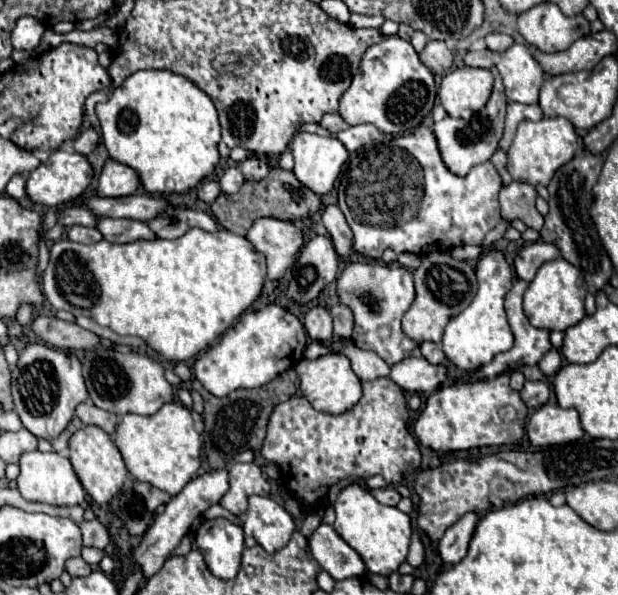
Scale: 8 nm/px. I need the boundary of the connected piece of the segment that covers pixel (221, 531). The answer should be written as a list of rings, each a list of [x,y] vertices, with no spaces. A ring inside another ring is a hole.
[[[226,518],[202,520],[194,542],[216,578],[236,578],[244,550],[244,532],[238,524],[232,524]]]

